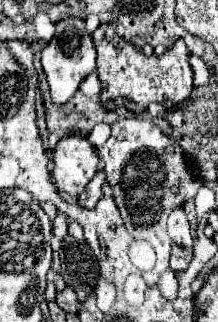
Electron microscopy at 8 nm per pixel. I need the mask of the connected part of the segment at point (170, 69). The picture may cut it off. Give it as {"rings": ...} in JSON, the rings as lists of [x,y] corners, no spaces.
{"rings":[[[101,24],[93,32],[97,50],[97,74],[101,80],[101,102],[107,110],[115,110],[121,102],[137,104],[147,108],[151,102],[163,104],[165,108],[181,106],[189,100],[193,90],[193,68],[189,64],[189,50],[183,40],[177,40],[163,56],[145,56],[131,42],[115,32],[113,24]]]}

